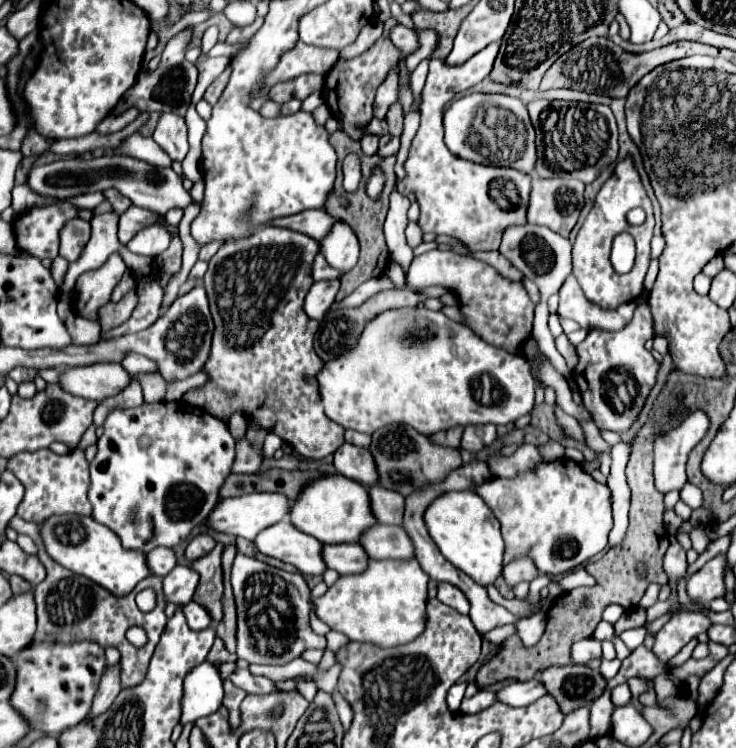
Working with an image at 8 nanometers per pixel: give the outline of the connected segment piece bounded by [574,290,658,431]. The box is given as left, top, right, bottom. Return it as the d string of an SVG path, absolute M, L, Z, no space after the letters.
M644 290L641 296L642 305L634 311L632 321L624 329L590 331L586 339L580 345L576 345L580 361L574 369L574 381L598 429L626 431L638 417L644 399L656 381L658 361L644 349L644 343L654 333L648 311L648 295L649 291Z

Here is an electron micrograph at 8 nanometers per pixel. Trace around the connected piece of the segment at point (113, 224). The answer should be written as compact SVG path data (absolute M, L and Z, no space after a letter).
M102 213L96 215L90 225L92 225L92 237L86 245L86 249L82 251L82 259L78 259L78 263L70 263L64 285L62 285L62 293L72 289L76 279L90 269L98 269L102 267L102 263L106 263L110 253L120 253L124 249L124 245L118 241L116 237L116 229L118 229L118 213Z

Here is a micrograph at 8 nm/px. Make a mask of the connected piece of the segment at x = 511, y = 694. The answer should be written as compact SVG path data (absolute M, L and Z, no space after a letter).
M530 679L530 681L512 681L506 687L502 687L496 693L496 699L504 705L510 707L526 707L546 695L546 689L542 687L540 679Z

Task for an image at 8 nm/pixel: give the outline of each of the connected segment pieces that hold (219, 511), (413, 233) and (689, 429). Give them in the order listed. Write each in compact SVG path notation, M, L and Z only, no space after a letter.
M250 493L250 495L238 495L238 497L228 497L220 499L216 507L210 511L206 525L214 529L216 533L228 533L234 537L244 537L244 539L254 539L258 531L278 523L280 519L288 517L288 507L290 501L284 495L262 495L262 493Z
M409 222L406 227L406 241L410 247L417 247L423 242L422 231L417 222Z
M703 411L690 413L674 431L656 439L654 445L654 487L662 495L682 491L686 483L686 457L706 435L708 416Z

